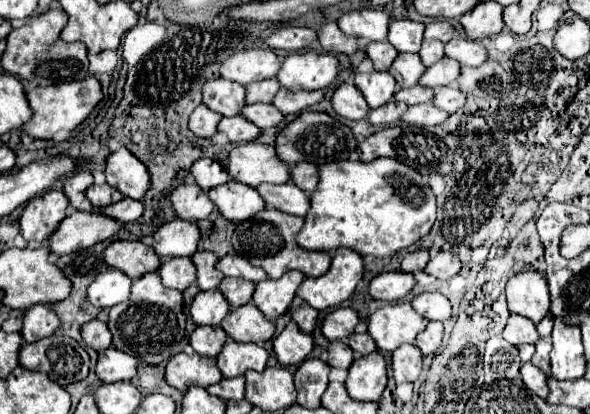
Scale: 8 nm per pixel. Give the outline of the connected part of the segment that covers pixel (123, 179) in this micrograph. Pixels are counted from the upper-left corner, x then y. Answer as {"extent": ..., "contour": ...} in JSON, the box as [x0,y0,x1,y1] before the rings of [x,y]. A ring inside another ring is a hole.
{"extent":[105,147,149,199],"contour":[[[125,147],[109,153],[105,159],[105,179],[111,187],[123,193],[123,197],[141,199],[149,187],[149,175],[145,165]]]}

